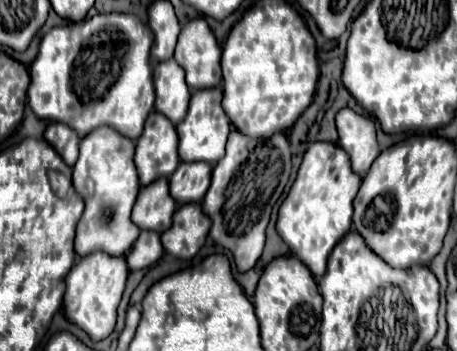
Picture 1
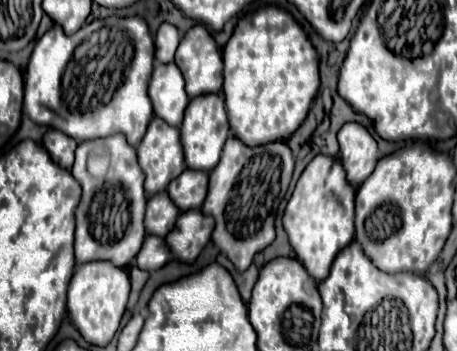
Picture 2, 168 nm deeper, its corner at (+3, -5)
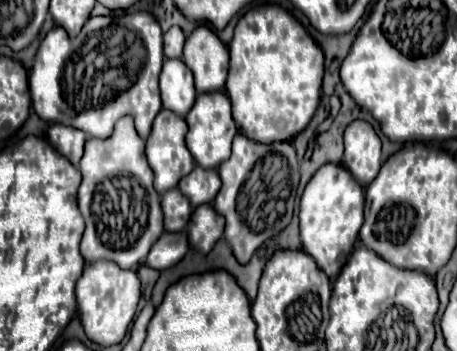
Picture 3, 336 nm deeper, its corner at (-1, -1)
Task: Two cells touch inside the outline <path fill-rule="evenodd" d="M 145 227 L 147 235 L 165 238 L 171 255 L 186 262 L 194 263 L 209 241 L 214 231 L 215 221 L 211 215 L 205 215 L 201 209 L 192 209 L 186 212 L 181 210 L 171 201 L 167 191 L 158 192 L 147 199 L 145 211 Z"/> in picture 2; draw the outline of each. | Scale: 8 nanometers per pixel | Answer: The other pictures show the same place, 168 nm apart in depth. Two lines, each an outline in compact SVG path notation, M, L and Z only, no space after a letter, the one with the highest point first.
M167 191L147 199L145 227L147 235L165 238L175 226L181 210L171 201Z
M192 209L186 212L181 212L175 222L175 226L170 233L165 236L168 247L171 250L171 255L186 262L187 264L194 263L198 255L201 254L209 241L211 241L212 231L214 231L215 221L211 215L205 215L201 209Z

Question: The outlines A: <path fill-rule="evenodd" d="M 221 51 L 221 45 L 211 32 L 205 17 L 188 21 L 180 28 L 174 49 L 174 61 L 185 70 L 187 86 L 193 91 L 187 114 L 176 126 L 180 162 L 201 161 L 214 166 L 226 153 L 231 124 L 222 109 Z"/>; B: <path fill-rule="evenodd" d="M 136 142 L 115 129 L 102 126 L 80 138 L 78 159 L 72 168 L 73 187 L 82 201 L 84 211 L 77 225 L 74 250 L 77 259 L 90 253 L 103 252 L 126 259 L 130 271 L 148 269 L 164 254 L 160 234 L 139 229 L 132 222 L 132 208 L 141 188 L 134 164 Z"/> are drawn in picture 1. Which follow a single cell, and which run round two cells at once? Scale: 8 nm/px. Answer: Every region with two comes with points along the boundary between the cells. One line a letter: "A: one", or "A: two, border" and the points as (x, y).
A: two, border (220, 85), (198, 88), (193, 91)
B: two, border (142, 230), (131, 247), (123, 255)

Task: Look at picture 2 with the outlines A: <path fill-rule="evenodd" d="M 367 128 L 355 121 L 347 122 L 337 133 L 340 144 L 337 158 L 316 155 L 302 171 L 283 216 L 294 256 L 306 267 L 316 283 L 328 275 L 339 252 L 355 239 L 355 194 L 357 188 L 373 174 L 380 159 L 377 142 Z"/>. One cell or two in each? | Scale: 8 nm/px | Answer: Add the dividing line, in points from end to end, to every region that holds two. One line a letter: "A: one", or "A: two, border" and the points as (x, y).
A: two, border (337, 158), (345, 171), (346, 180), (356, 189)

